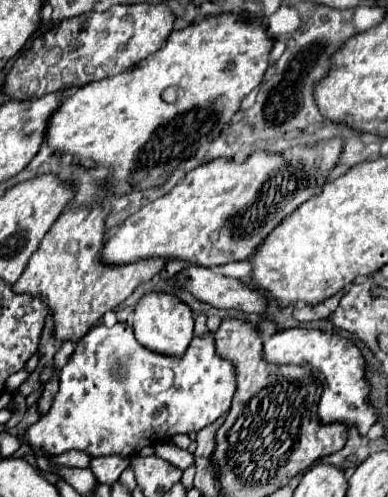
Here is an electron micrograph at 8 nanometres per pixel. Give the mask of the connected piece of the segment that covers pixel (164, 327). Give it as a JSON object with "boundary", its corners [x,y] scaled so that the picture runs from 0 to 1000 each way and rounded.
{"boundary":[[[384,588],[369,600],[358,600],[348,616],[343,664],[348,664],[348,680],[374,700],[430,716],[472,716],[497,680],[497,628],[477,608],[466,608],[446,592]]]}

